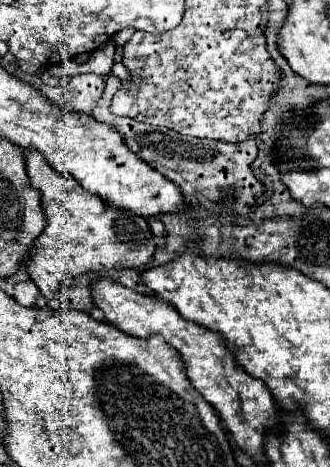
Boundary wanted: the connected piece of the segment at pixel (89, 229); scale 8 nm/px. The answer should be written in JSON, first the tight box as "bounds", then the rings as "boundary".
{"bounds":[26,150,156,298],"boundary":[[[36,150],[26,152],[26,174],[32,188],[40,192],[42,210],[46,216],[46,228],[30,248],[28,274],[38,290],[46,298],[56,298],[60,284],[84,274],[88,270],[112,270],[112,268],[138,268],[152,260],[156,244],[148,228],[146,218],[122,210],[110,208],[100,196],[86,192],[70,174],[56,172],[46,164],[44,156]]]}

